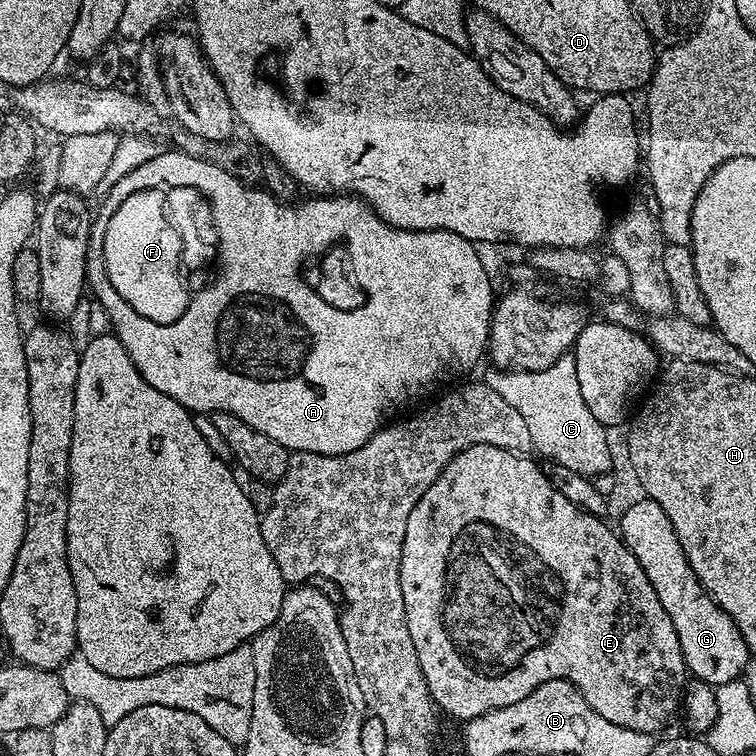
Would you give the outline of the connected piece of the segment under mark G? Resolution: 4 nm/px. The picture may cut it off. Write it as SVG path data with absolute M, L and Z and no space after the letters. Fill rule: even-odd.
M639 499L621 514L618 535L630 554L634 554L638 566L646 570L646 578L650 578L658 602L662 602L666 614L670 614L670 622L674 622L682 646L685 666L695 679L713 686L741 679L748 666L748 651L738 626L734 626L730 614L721 610L698 582L678 542L678 534L674 534L674 526L670 526L670 518L666 518L666 510L662 510L658 502Z

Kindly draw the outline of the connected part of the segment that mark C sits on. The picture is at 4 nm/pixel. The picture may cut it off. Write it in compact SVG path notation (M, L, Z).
M575 355L558 358L554 366L533 372L492 370L486 376L490 390L502 394L530 429L532 447L541 452L545 461L567 466L578 474L589 478L611 473L612 448L608 445L605 425L590 414L590 406L582 399L582 389L578 387L578 366Z

